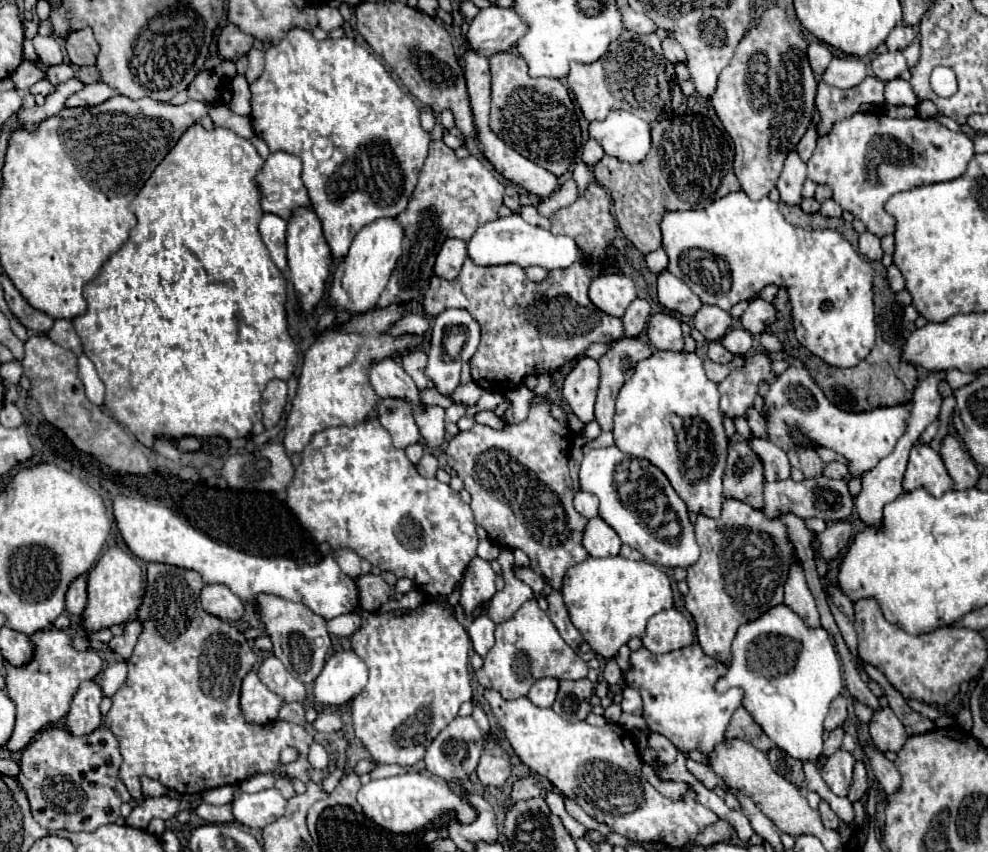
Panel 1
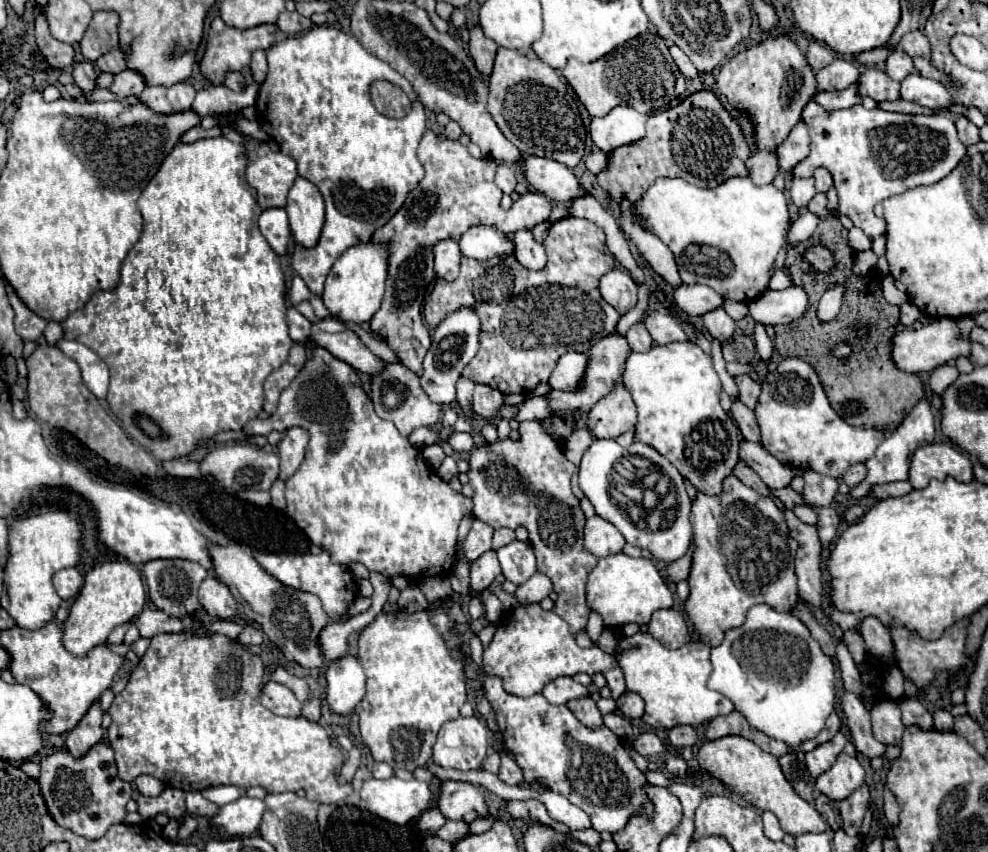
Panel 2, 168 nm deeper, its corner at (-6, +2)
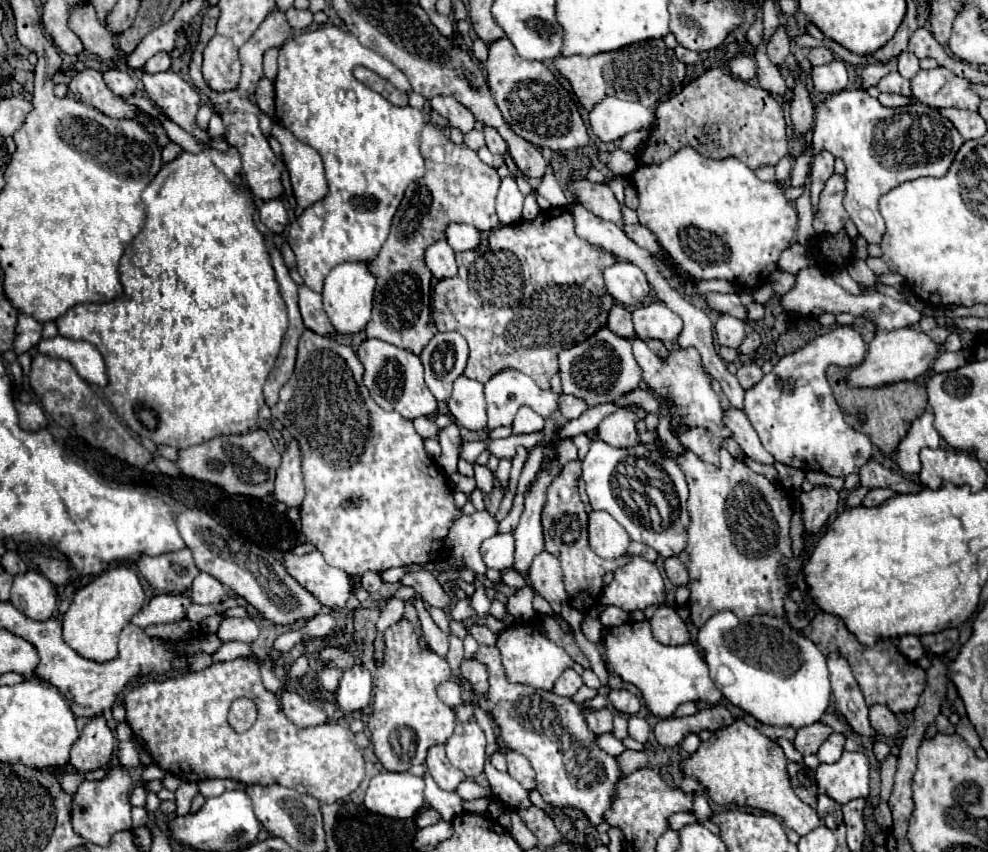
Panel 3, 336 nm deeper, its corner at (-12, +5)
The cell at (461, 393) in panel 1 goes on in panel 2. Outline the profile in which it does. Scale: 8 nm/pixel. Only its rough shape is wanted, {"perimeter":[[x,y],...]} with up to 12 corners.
{"perimeter":[[402,363],[372,377],[376,415],[408,437],[434,427],[442,405]]}

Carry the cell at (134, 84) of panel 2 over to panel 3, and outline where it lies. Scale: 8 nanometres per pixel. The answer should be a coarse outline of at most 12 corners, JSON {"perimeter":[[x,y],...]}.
{"perimeter":[[158,52],[146,62],[150,74],[166,72],[172,66],[170,52]]}

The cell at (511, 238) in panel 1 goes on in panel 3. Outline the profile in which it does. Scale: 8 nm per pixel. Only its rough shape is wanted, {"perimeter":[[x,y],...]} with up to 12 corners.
{"perimeter":[[448,224],[446,242],[454,252],[474,250],[480,232],[468,224]]}

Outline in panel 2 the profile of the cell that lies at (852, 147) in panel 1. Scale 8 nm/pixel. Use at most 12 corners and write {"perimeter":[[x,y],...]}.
{"perimeter":[[804,109],[794,177],[828,169],[870,239],[876,203],[966,155],[954,117]]}

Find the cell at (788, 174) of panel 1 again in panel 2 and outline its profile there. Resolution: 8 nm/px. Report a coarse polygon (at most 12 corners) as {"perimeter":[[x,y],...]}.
{"perimeter":[[798,123],[778,147],[780,171],[792,175],[808,157],[806,123]]}

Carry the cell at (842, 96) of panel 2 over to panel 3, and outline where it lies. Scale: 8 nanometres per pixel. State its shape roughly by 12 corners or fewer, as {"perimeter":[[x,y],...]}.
{"perimeter":[[896,58],[886,64],[869,64],[861,73],[861,85],[867,90],[878,78],[896,70]]}

